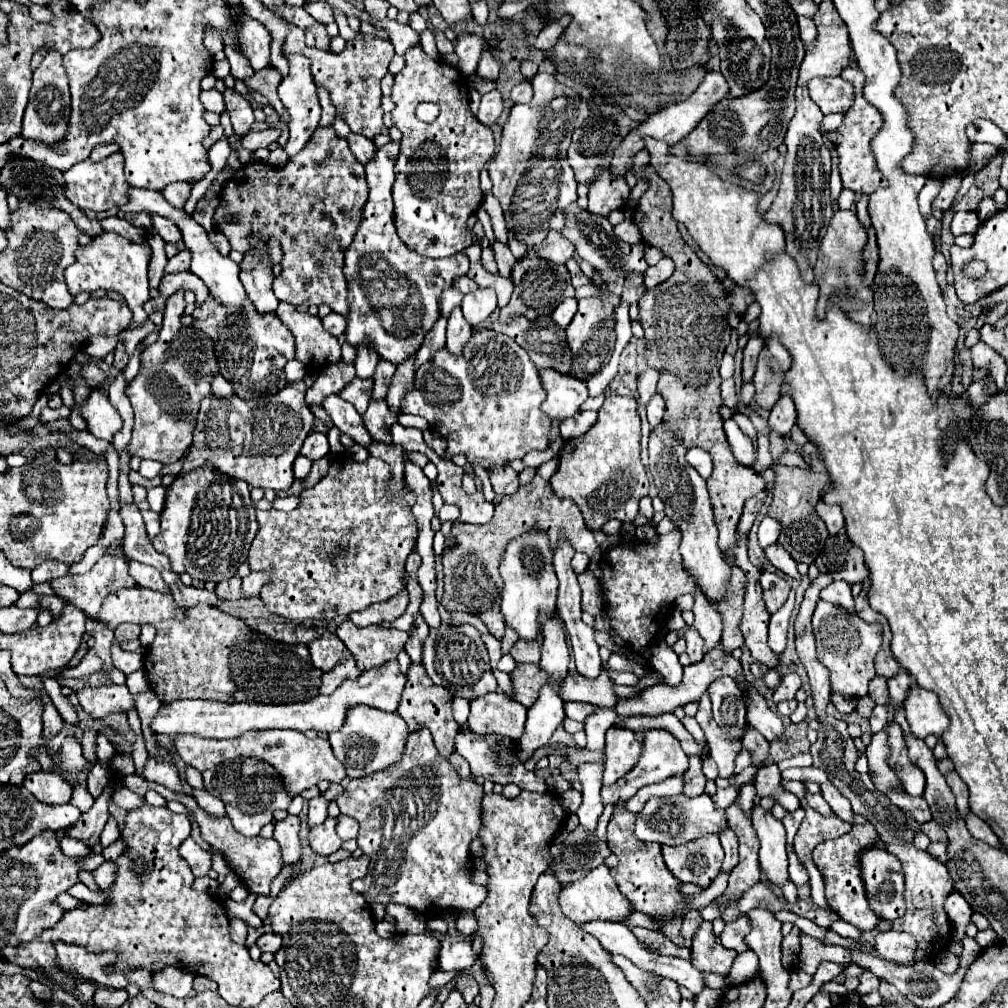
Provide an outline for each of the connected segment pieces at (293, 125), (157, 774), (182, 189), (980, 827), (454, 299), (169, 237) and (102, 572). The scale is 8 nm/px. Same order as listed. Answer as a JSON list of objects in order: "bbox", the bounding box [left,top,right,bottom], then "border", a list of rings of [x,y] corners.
[{"bbox":[279,56,321,158],"border":[[[287,56],[287,62],[289,62],[289,74],[279,84],[279,98],[291,114],[289,142],[283,148],[287,152],[287,156],[291,158],[291,156],[295,156],[297,152],[303,150],[303,146],[309,142],[311,134],[319,126],[321,106],[319,106],[319,98],[317,98],[317,86],[315,86],[313,76],[311,76],[311,60],[307,60],[305,56]]]},{"bbox":[143,756,183,792],"border":[[[149,756],[147,762],[145,762],[145,766],[143,766],[143,776],[147,780],[151,780],[151,782],[157,782],[157,784],[167,786],[169,790],[183,792],[179,774],[177,774],[175,766],[171,766],[167,760],[155,760],[155,758]]]},{"bbox":[163,182,191,208],"border":[[[173,182],[163,190],[163,196],[169,200],[169,204],[173,204],[175,208],[183,208],[185,200],[189,198],[191,186],[187,182]]]},{"bbox":[965,812,1003,850],"border":[[[969,812],[969,814],[965,816],[965,822],[967,822],[969,832],[971,832],[975,838],[979,838],[979,840],[983,840],[983,842],[987,842],[987,844],[989,844],[989,846],[993,846],[993,848],[1003,850],[1003,846],[1001,846],[999,838],[993,834],[993,830],[991,830],[991,828],[981,820],[981,818],[977,818],[973,812]]]},{"bbox":[439,286,463,316],"border":[[[453,286],[447,288],[447,290],[443,290],[443,294],[441,294],[441,298],[439,298],[441,314],[443,314],[443,316],[449,316],[451,310],[461,304],[461,300],[463,300],[463,294],[461,294],[459,290],[455,290]]]},{"bbox":[151,214,185,252],"border":[[[151,214],[151,218],[153,218],[153,228],[159,232],[159,236],[161,236],[167,244],[175,244],[175,246],[177,246],[177,252],[181,252],[185,246],[183,246],[179,228],[177,228],[173,222],[169,222],[167,218],[163,218],[163,216]]]},{"bbox":[51,556,135,618],"border":[[[103,556],[87,574],[67,574],[53,580],[51,586],[55,594],[59,594],[63,600],[81,608],[89,618],[95,618],[107,594],[121,588],[133,588],[135,580],[129,576],[123,558]]]}]

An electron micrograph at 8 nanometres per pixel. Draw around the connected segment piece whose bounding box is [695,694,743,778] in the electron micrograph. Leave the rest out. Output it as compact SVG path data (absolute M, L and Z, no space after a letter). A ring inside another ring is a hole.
M703 694L699 700L701 708L697 712L697 722L705 732L709 750L711 750L711 758L715 760L715 764L719 766L719 776L723 778L733 778L735 774L735 758L741 752L741 740L731 740L731 736L723 736L721 728L715 724L713 716L711 716L711 702L709 696Z

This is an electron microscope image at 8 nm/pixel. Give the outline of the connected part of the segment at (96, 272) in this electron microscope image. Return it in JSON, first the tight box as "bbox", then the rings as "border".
{"bbox":[65,232,151,326],"border":[[[103,232],[95,236],[87,246],[79,246],[79,252],[75,252],[75,264],[65,270],[65,282],[73,296],[79,292],[93,292],[97,289],[119,292],[133,312],[133,326],[139,326],[147,320],[143,304],[149,300],[149,260],[151,248],[147,242],[135,244],[115,232]]]}

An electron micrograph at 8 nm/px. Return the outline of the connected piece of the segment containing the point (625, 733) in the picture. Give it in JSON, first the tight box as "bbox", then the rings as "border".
{"bbox":[603,726,641,784],"border":[[[611,726],[607,730],[607,746],[605,746],[605,774],[603,784],[615,784],[623,778],[639,760],[641,740],[635,732],[619,726]]]}

